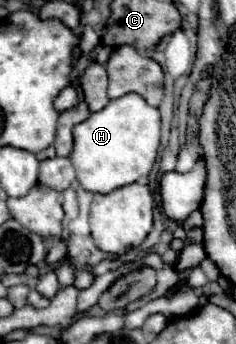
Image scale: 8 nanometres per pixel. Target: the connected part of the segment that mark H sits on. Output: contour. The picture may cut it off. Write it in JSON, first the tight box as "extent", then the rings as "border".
{"extent":[69,94,161,194],"border":[[[135,94],[111,100],[103,110],[93,112],[83,124],[77,124],[73,132],[75,148],[69,158],[75,166],[79,184],[89,192],[109,194],[111,190],[145,178],[157,160],[161,142],[159,126],[159,110],[151,108]]]}

